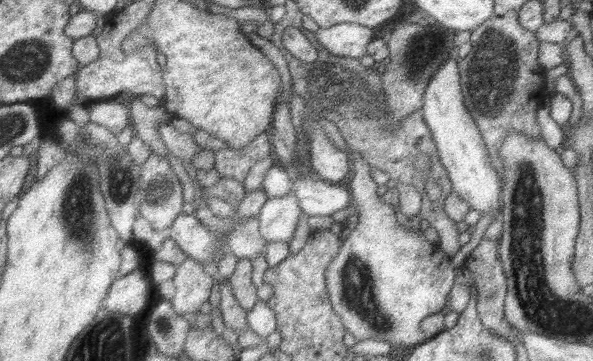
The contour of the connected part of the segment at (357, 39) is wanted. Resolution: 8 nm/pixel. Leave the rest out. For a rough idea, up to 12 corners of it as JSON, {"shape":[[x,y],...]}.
{"shape":[[357,23],[319,29],[333,57],[361,59],[375,39]]}

